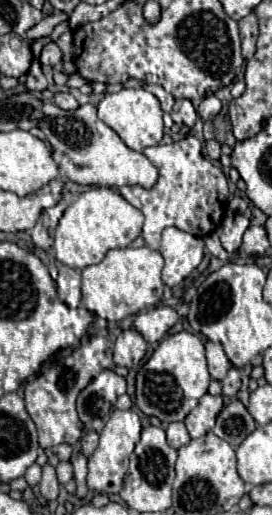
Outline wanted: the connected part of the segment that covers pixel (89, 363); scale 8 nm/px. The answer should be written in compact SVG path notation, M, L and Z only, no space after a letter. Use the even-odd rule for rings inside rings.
M84 337L82 345L70 351L66 357L50 359L38 377L30 379L24 387L26 411L38 427L40 447L54 447L60 443L74 445L82 437L82 423L76 415L76 397L90 383L90 379L102 371L114 367L112 349L106 337Z

